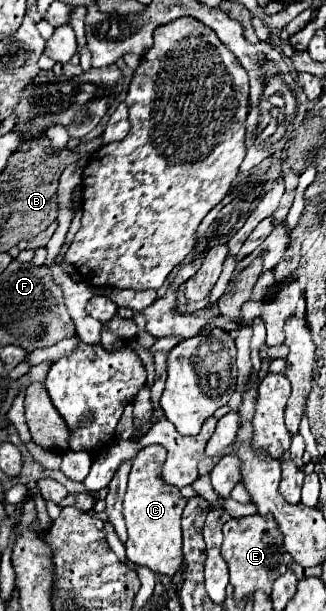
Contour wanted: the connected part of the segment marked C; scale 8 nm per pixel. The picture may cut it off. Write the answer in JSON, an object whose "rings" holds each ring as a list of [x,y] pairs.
{"rings":[[[147,446],[133,458],[133,468],[129,474],[129,486],[123,500],[123,516],[127,522],[129,538],[125,542],[127,558],[137,566],[147,566],[155,574],[173,578],[183,566],[183,544],[181,544],[181,512],[187,500],[181,496],[179,488],[167,486],[161,478],[161,468],[167,458],[163,446]]]}

